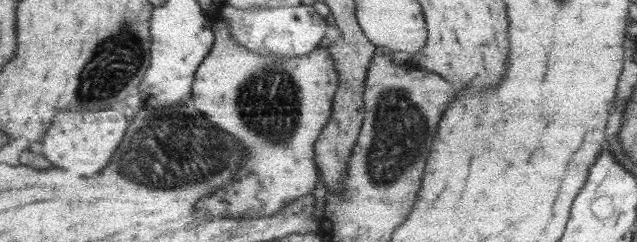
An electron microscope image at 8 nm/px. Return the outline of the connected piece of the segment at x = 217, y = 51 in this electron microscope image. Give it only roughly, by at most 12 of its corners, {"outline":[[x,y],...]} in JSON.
{"outline":[[215,18],[192,104],[245,149],[201,213],[313,194],[340,85],[326,47],[249,51]]}

